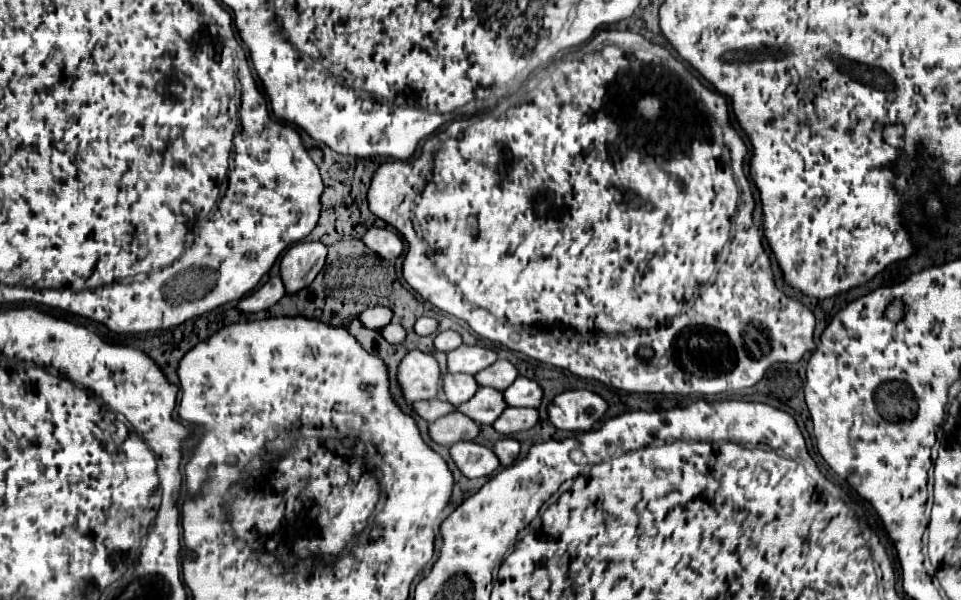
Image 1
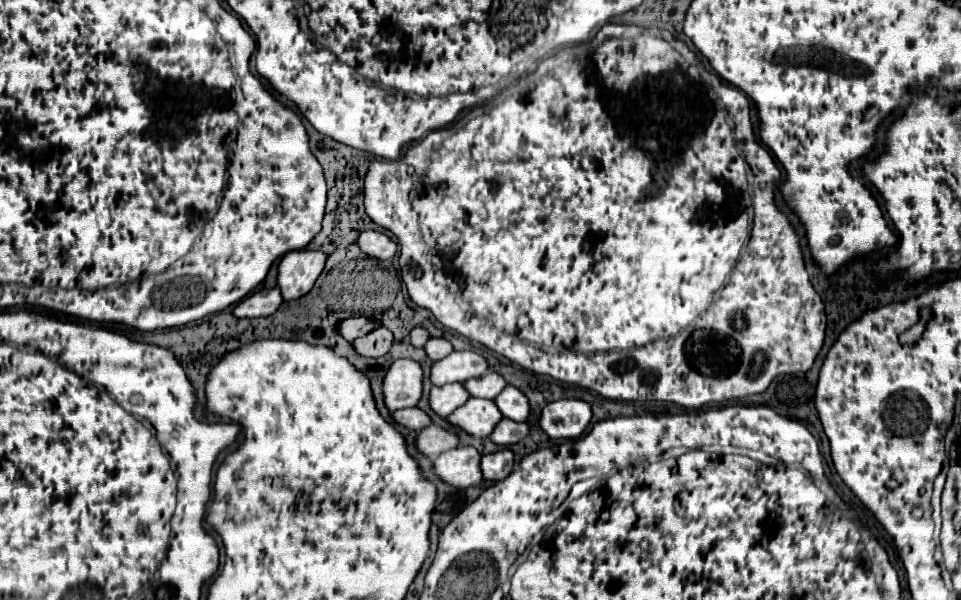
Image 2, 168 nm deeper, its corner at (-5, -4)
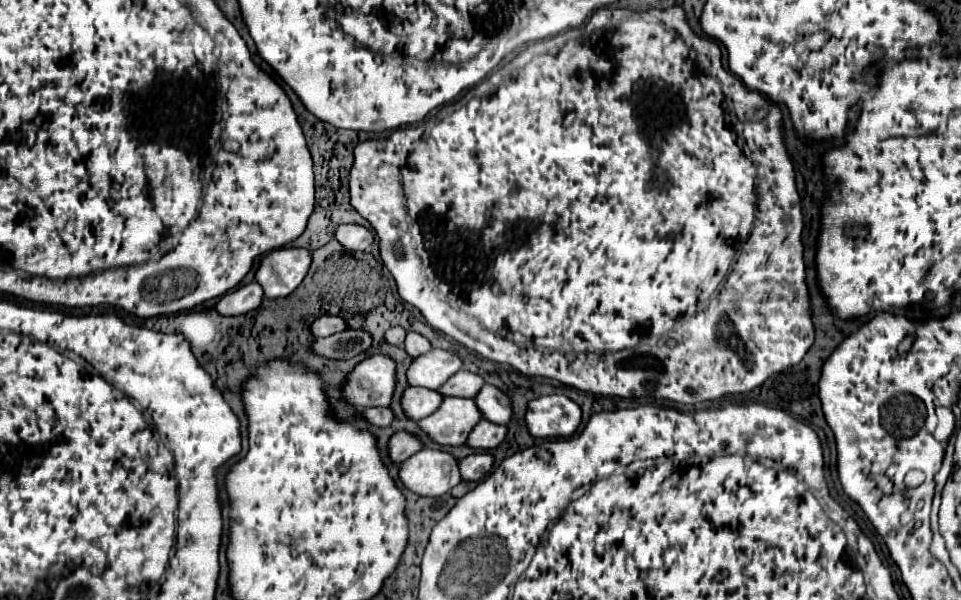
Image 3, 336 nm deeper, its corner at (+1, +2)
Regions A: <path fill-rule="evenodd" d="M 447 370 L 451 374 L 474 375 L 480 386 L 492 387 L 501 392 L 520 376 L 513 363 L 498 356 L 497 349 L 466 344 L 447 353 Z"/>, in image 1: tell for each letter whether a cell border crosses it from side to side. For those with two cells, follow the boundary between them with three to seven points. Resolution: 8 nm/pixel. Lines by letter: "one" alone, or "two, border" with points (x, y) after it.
A: two, border (499, 357), (494, 363), (486, 366), (474, 375)

